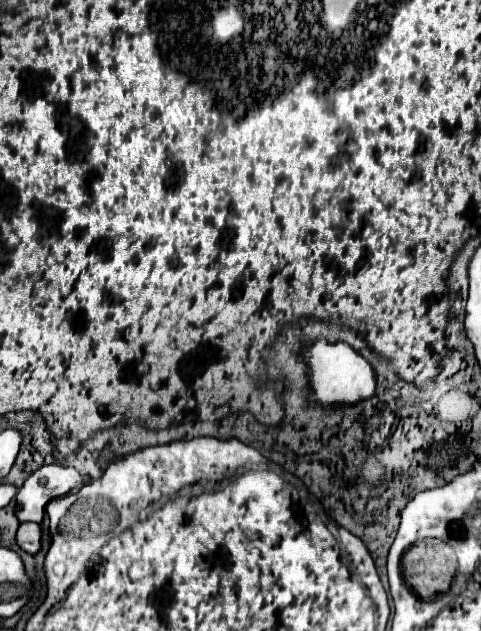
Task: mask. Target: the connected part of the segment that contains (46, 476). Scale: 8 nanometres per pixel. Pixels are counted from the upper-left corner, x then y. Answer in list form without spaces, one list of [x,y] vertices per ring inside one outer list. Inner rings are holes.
[[[45,464],[29,476],[29,480],[19,488],[17,500],[17,518],[19,522],[43,522],[45,506],[53,498],[67,496],[77,482],[81,480],[79,472],[63,464]]]

